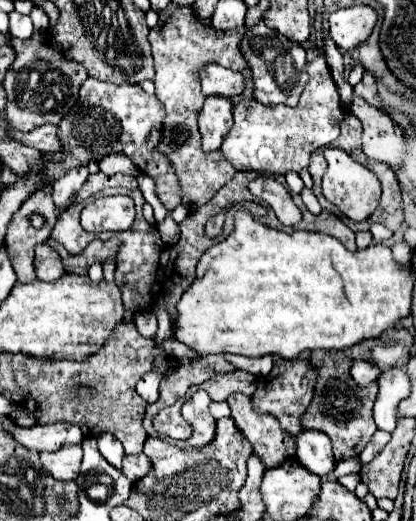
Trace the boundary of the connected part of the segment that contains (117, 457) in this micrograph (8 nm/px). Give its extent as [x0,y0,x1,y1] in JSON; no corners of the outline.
[97,434,123,468]

